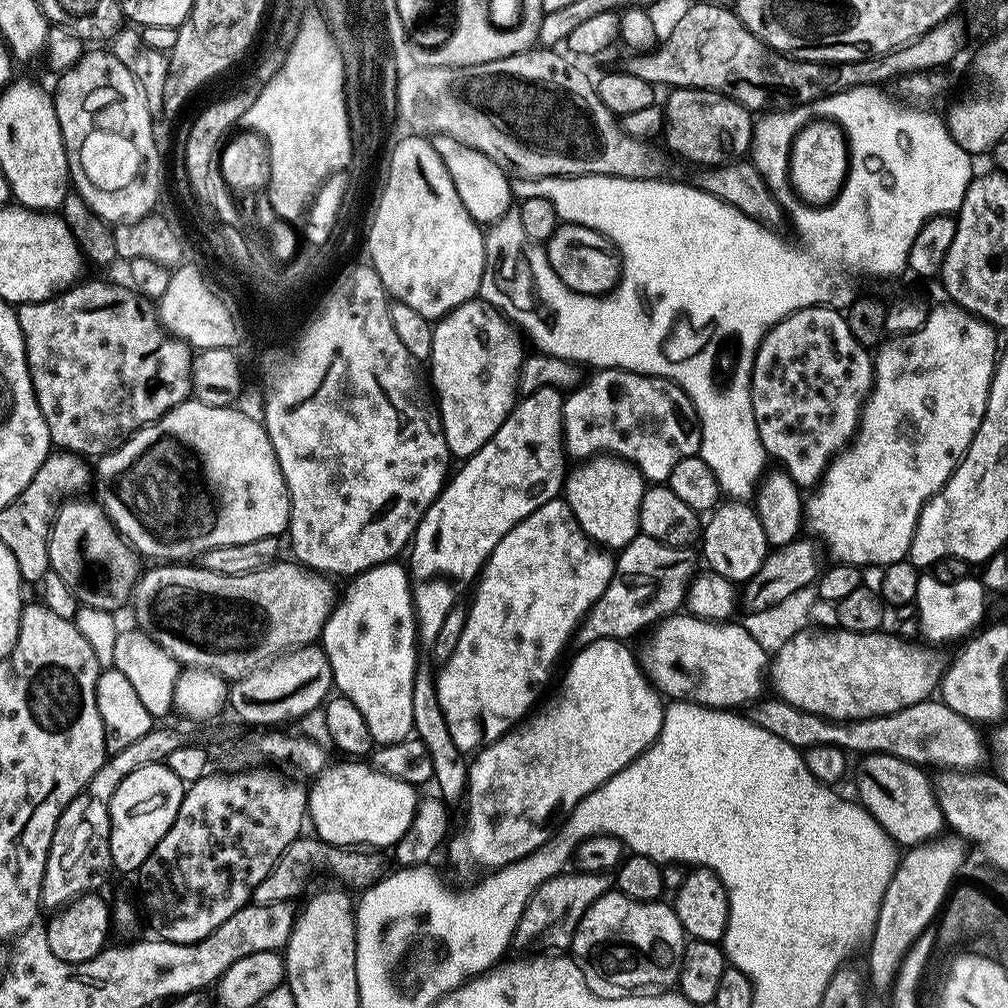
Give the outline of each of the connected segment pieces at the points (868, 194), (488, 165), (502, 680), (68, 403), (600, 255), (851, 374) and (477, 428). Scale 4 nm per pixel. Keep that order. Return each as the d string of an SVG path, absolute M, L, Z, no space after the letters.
M849 86L843 90L833 91L831 94L821 95L816 100L802 102L797 108L792 108L789 112L772 112L769 116L764 116L761 120L755 121L752 129L752 147L750 156L760 173L766 178L774 172L781 172L784 169L784 152L788 152L788 136L792 136L792 128L800 128L804 120L808 120L808 112L824 112L824 116L840 116L848 128L852 128L852 136L856 136L856 172L852 172L852 180L848 180L848 188L844 188L844 196L840 196L840 204L836 204L836 216L820 216L820 224L812 224L812 212L804 212L804 207L796 207L796 212L791 219L801 224L801 228L806 230L809 237L819 232L836 232L836 248L844 248L844 256L868 256L868 264L900 264L900 248L910 248L914 246L914 238L918 238L918 230L927 220L935 216L955 213L964 201L964 195L968 189L968 183L974 178L972 172L973 157L963 148L958 141L952 137L948 130L948 125L943 119L930 116L926 112L919 112L916 108L903 108L900 104L894 104L883 96L877 87L857 87Z
M437 135L432 140L432 145L434 146L434 150L438 150L438 158L442 158L442 162L446 168L446 174L450 176L450 182L454 184L454 190L458 192L458 198L462 200L462 206L466 208L472 220L481 226L491 226L497 220L501 220L510 211L513 207L512 188L508 185L507 174L500 169L503 167L497 161L489 159L488 156L449 136Z
M560 498L548 500L541 508L534 510L534 514L530 514L525 520L518 522L518 526L511 528L500 539L498 546L494 546L494 550L489 554L478 579L475 581L476 593L472 596L472 605L466 608L464 629L461 632L461 637L458 638L457 648L435 677L437 700L441 706L441 712L445 716L450 738L453 739L454 746L457 747L460 754L475 753L481 745L487 746L493 744L495 740L502 739L506 733L512 731L517 722L525 719L537 707L538 701L545 695L544 687L547 686L548 679L552 676L552 667L555 666L560 651L567 646L571 636L573 639L574 633L594 606L594 602L598 602L598 598L602 598L606 586L614 579L613 557L605 551L590 547L592 546L588 538L577 528L576 522L572 518L572 511L568 509L567 503Z
M88 280L77 282L67 290L59 294L53 294L46 300L39 300L33 304L19 305L16 317L20 323L20 329L24 335L24 354L28 358L28 373L32 379L32 388L36 391L36 401L44 415L44 421L48 423L48 433L53 445L57 449L65 452L75 452L81 458L99 458L105 456L107 452L112 452L119 448L133 432L146 424L153 424L161 416L165 416L171 408L177 404L183 404L190 396L190 367L192 364L193 353L187 343L181 342L176 338L167 338L156 348L156 328L158 324L144 313L145 305L141 303L135 292L127 287L119 288L116 284L107 284L104 280Z
M561 223L546 241L548 261L558 278L570 290L583 296L602 296L611 293L620 283L622 260L608 237L581 224Z
M813 306L810 308L799 308L796 312L791 312L784 320L779 320L771 330L764 334L764 340L760 344L760 349L756 351L756 357L752 363L752 409L754 410L754 422L758 426L758 438L762 442L765 453L777 460L777 465L782 466L789 479L801 490L811 489L819 485L824 478L824 472L836 459L837 455L848 448L850 441L855 437L856 429L860 422L860 414L864 411L865 401L868 393L874 387L874 360L869 349L861 346L854 334L850 334L850 326L843 315L840 316L832 309L832 306Z
M480 302L459 304L455 310L447 312L435 321L432 329L430 384L438 401L440 425L444 431L446 446L453 457L473 456L496 433L498 426L502 426L518 399L518 377L525 353L520 352L516 336L511 330L513 331L501 315L489 310Z

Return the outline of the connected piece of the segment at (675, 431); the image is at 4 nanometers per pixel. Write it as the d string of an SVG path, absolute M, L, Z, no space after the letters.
M600 370L564 396L562 444L567 455L583 462L597 454L611 454L627 461L648 482L667 481L670 470L682 458L695 456L700 451L700 429L692 403L680 387L660 376L643 376L641 372Z

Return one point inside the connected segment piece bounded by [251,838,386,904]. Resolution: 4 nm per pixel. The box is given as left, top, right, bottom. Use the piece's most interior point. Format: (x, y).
(358, 869)

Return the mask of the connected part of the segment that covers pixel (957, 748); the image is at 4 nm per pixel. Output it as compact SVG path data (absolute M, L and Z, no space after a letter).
M779 698L766 700L759 705L761 708L757 710L756 716L754 715L755 723L770 730L770 734L782 738L782 742L801 750L826 747L829 750L843 750L845 753L884 754L911 764L921 766L933 764L936 770L953 772L970 772L979 769L979 764L984 760L984 740L980 737L981 729L971 720L962 718L962 714L950 710L950 706L946 706L939 698L929 698L885 716L871 716L865 720L843 722L810 714Z

